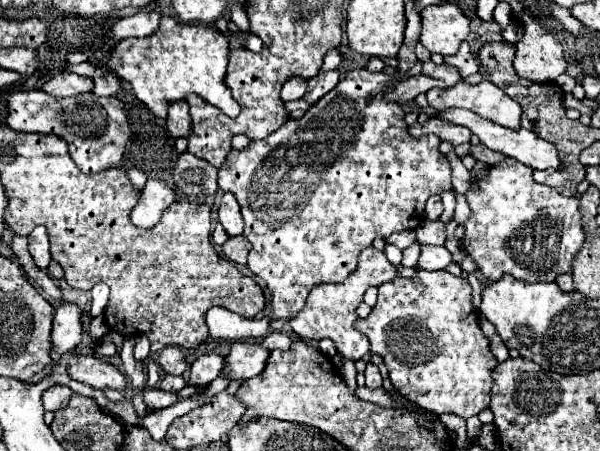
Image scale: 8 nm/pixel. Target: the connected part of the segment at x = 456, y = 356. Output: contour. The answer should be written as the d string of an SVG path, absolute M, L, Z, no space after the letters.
M417 271L413 279L393 279L379 287L379 299L367 319L357 321L359 331L369 337L371 353L383 357L395 389L419 407L443 415L453 413L463 419L479 415L489 407L491 399L491 371L497 365L489 349L489 337L479 327L479 313L471 303L471 285L465 275L451 275L447 271Z

